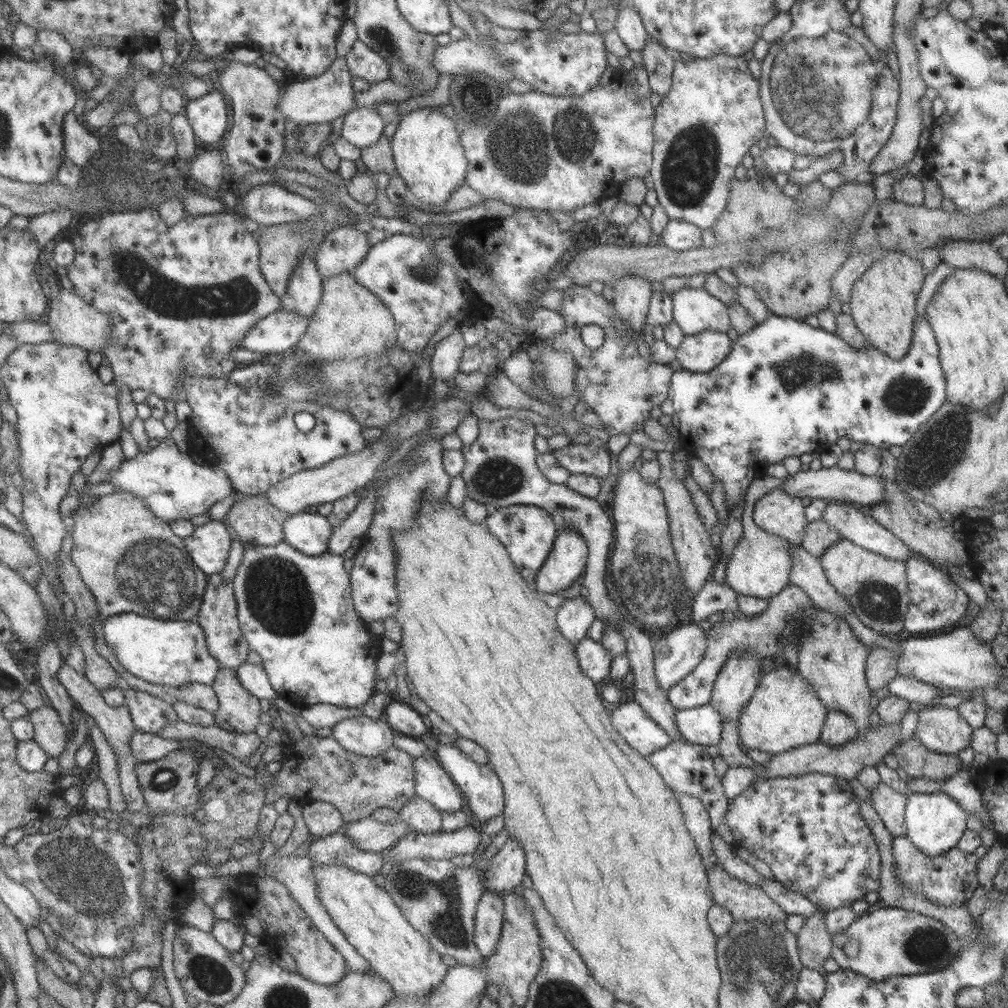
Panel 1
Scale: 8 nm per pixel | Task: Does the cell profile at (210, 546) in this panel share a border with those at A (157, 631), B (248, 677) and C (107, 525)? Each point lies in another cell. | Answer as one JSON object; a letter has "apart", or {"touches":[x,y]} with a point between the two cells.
{"A":"apart","B":"apart","C":{"touches":[191,558]}}

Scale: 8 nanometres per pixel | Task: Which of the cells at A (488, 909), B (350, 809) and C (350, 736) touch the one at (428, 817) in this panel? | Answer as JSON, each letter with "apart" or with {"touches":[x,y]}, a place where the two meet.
{"A":"apart","B":{"touches":[404,802]},"C":"apart"}

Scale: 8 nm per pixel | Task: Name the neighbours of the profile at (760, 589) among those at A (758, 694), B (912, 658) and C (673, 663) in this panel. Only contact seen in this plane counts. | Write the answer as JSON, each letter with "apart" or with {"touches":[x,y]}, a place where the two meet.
{"A":"apart","B":"apart","C":"apart"}

